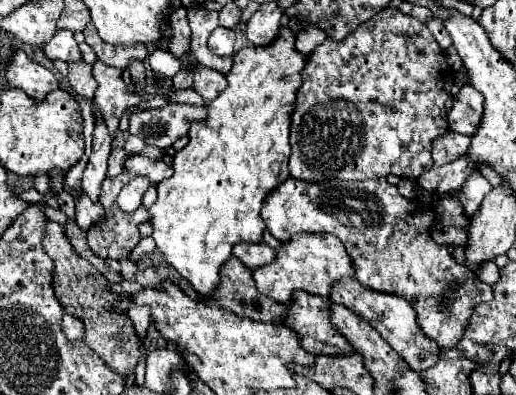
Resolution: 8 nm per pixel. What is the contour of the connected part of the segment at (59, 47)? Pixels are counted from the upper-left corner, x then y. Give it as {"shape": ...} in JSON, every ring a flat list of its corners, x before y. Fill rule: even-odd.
{"shape":[[57,30,57,34,45,44,43,52,51,60,63,60,67,64,83,60,79,44,77,44,73,32,69,32,69,30]]}

